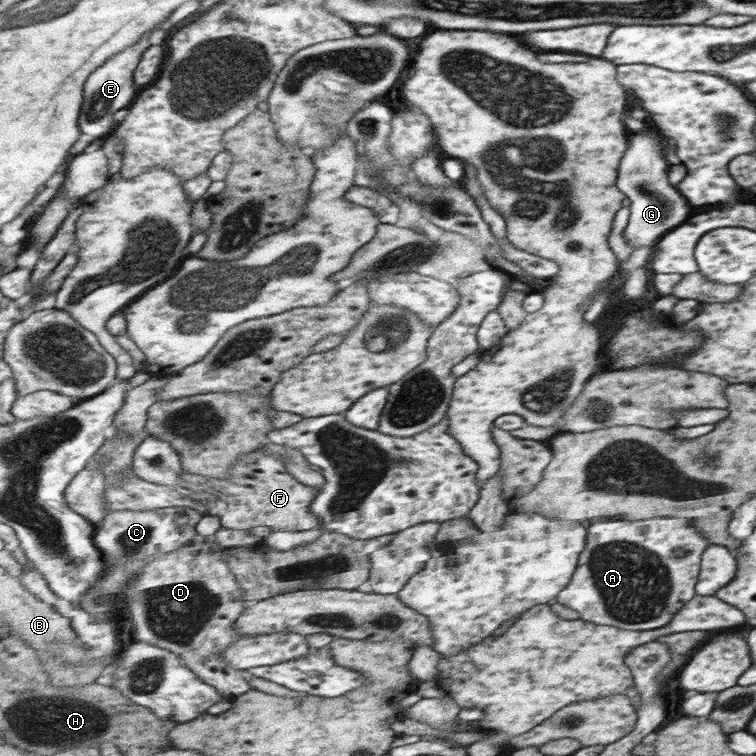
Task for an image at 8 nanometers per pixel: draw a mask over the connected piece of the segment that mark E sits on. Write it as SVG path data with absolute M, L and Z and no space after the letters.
M152 30L152 32L148 32L148 34L144 34L142 38L144 38L144 42L140 42L140 46L136 46L136 48L132 48L132 50L124 50L118 58L112 58L110 62L108 62L108 66L102 66L96 74L92 74L90 80L88 80L88 94L86 94L86 106L84 106L84 112L82 112L81 122L82 129L84 134L92 134L92 136L96 136L96 138L101 138L102 136L110 136L114 130L117 130L120 123L116 121L116 112L120 112L120 110L124 110L124 108L130 108L133 102L136 100L136 94L138 94L138 88L136 88L136 79L135 74L140 66L140 60L142 60L142 56L144 56L144 52L150 48L150 44L152 44L152 33L156 30Z

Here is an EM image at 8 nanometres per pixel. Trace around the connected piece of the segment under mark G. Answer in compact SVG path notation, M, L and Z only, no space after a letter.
M654 126L644 132L632 134L632 146L620 162L620 190L628 196L630 218L624 230L624 238L633 249L640 246L654 247L672 230L683 225L692 212L688 200L668 182L668 160L664 158L664 146L660 144L660 130Z

